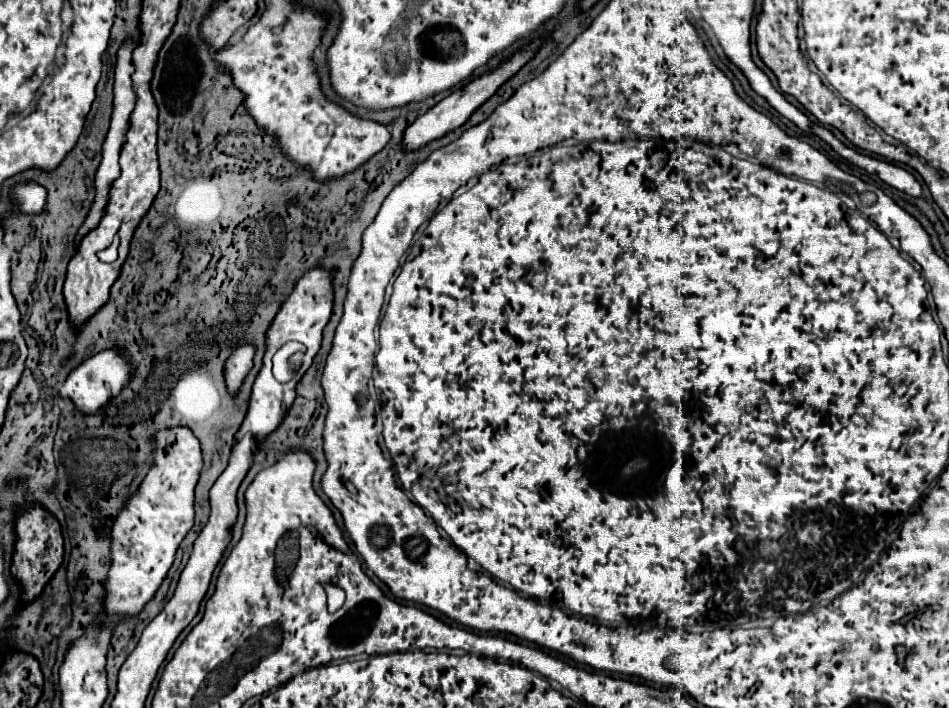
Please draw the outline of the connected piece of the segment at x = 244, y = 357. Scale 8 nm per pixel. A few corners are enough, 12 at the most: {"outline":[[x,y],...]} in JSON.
{"outline":[[254,347],[236,349],[226,361],[228,389],[240,389],[252,367]]}

